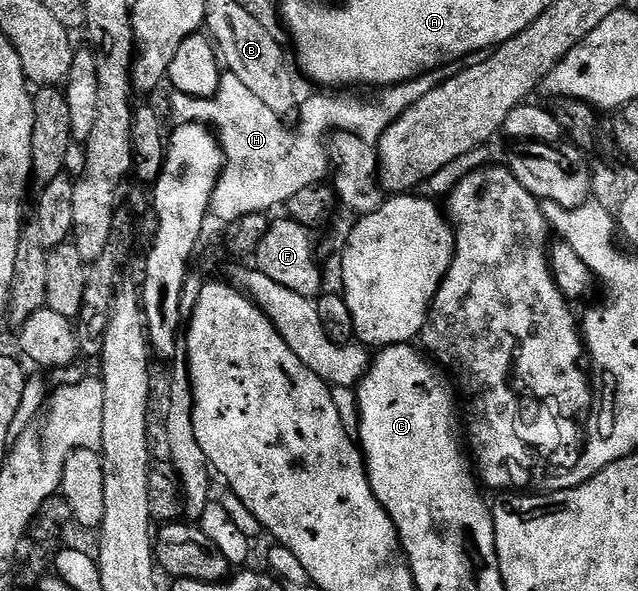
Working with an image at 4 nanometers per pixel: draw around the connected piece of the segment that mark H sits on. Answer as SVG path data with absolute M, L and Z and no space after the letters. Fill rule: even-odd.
M448 67L431 69L412 81L381 88L380 101L362 101L358 97L312 97L303 102L300 133L283 125L281 114L270 111L250 87L245 87L238 75L221 72L220 89L214 97L173 96L172 109L180 123L207 123L218 134L224 151L224 170L212 192L211 212L227 223L242 215L268 213L275 205L287 206L288 200L302 187L319 185L330 173L330 158L326 138L330 131L353 133L375 146L380 136L390 128L418 99L430 95L434 87L446 83L453 70Z

